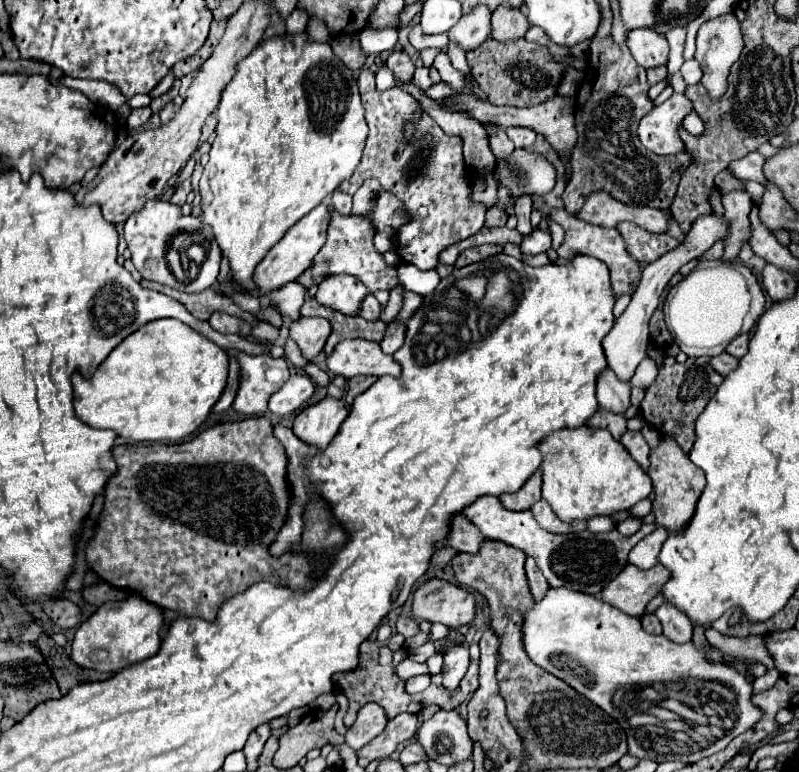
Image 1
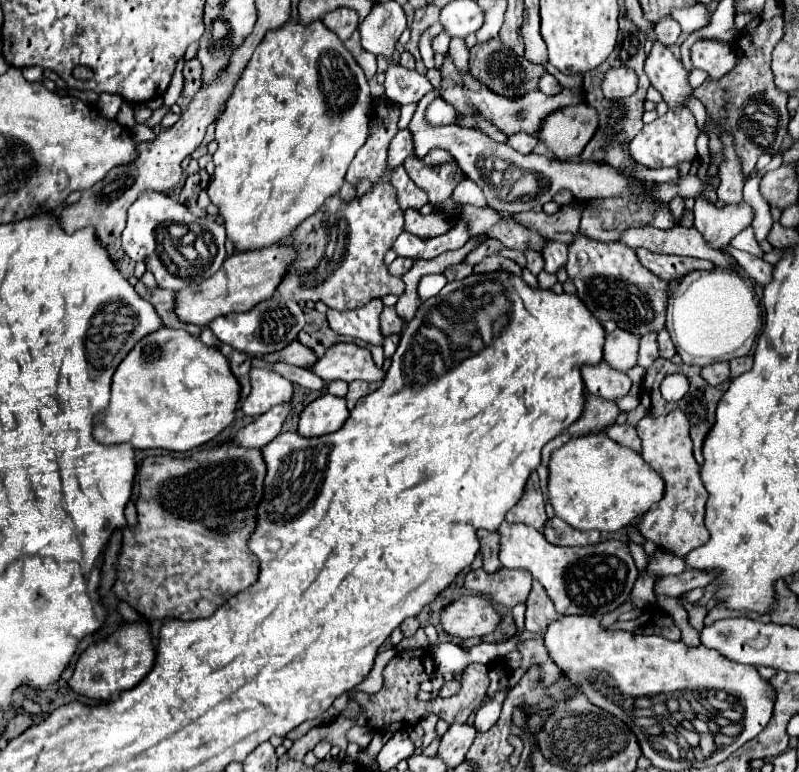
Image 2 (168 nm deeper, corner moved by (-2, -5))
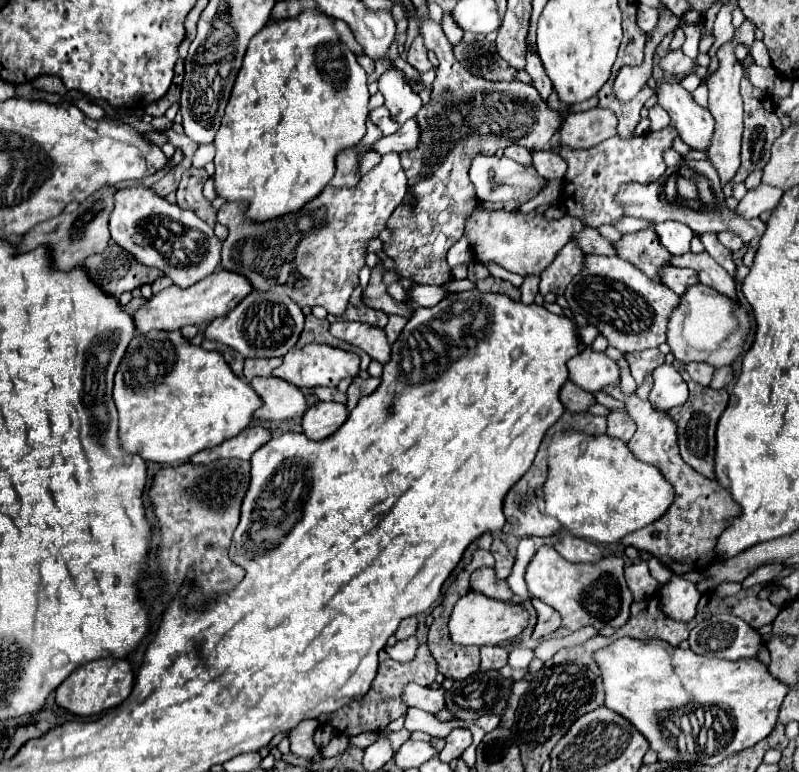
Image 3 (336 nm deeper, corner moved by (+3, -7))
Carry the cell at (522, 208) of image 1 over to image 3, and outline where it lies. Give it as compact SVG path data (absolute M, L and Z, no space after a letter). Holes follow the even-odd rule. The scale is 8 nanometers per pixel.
M527 275L527 277L525 277L525 281L523 281L523 285L521 285L521 303L527 303L527 305L533 303L535 293L539 291L537 285L539 285L539 277L537 277L537 275Z

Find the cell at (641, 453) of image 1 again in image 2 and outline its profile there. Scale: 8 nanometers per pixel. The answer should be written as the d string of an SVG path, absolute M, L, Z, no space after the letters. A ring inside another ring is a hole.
M614 423L614 425L610 425L606 429L606 435L610 439L614 439L616 443L620 443L620 445L626 445L626 447L630 447L634 451L640 451L640 437L638 437L638 433L636 433L636 429L632 425Z

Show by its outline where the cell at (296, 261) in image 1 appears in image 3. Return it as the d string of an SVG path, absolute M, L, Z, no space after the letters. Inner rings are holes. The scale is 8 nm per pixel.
M219 269L209 279L201 279L201 283L195 283L187 289L181 289L177 285L171 285L169 289L163 289L161 293L153 295L135 315L135 327L139 333L149 333L151 329L163 329L163 331L179 331L185 325L201 325L209 323L215 317L223 317L225 313L233 311L249 293L253 291L253 285L245 275L237 275L227 269Z

